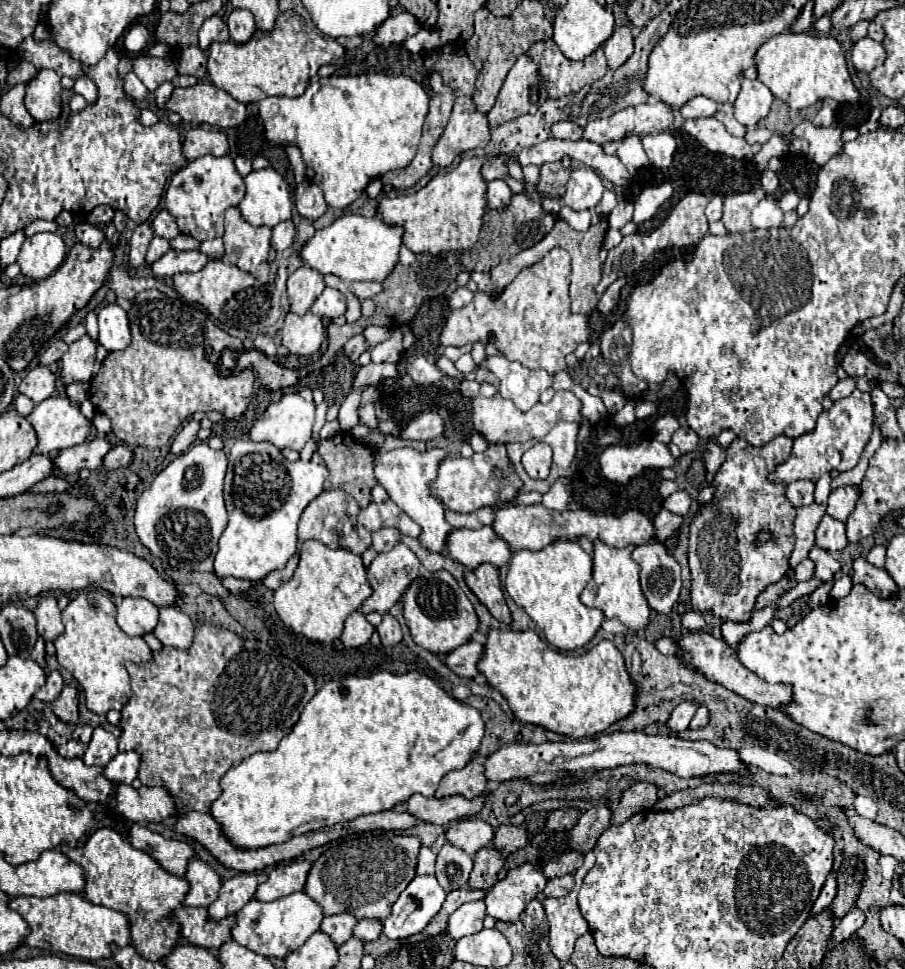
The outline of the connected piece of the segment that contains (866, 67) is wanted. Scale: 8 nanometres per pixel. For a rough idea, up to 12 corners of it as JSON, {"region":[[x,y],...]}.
{"region":[[869,36],[855,42],[851,62],[871,72],[885,62],[885,48]]}

